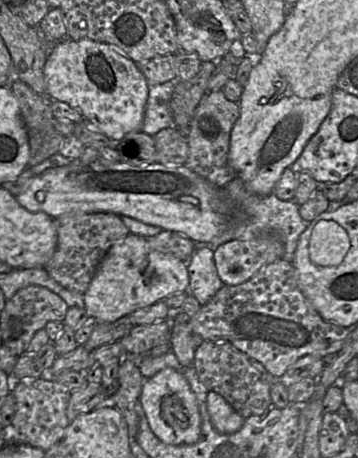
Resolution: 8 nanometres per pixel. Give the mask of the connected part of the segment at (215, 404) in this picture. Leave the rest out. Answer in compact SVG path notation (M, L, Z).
M208 391L206 406L213 427L222 434L237 432L245 421L227 401L215 391Z

